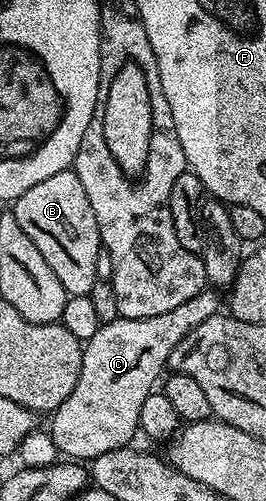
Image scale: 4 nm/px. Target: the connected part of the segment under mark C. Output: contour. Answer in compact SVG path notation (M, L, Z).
M210 288L201 290L199 294L192 296L192 300L184 300L184 304L179 304L172 308L172 312L164 312L160 316L148 316L140 320L117 318L99 325L96 336L89 338L82 347L82 367L76 380L76 388L72 388L68 400L64 400L64 404L53 411L51 418L54 419L48 425L48 433L52 436L59 455L70 460L91 460L112 449L129 447L134 442L134 434L139 433L140 404L148 400L148 396L159 385L172 348L176 348L176 344L188 331L196 328L196 324L202 324L204 320L219 313L218 298L213 293L217 294Z

